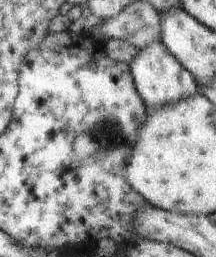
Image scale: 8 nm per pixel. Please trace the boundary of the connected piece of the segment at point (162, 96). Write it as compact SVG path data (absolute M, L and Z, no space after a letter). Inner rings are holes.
M162 42L152 43L144 49L139 49L138 55L130 61L129 66L136 91L142 98L148 113L156 111L168 103L178 103L182 99L190 99L200 93L200 87L192 75L178 63L172 53L168 53L168 49L164 47Z

